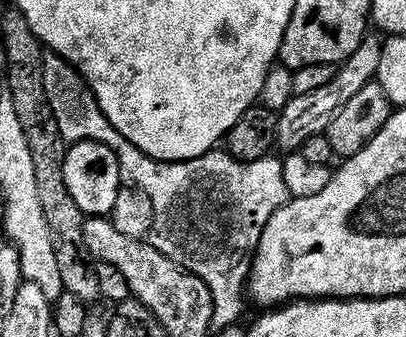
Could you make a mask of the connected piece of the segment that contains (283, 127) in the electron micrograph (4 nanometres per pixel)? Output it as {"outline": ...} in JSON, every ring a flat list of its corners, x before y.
{"outline":[[374,35,368,36,361,47,357,47,348,61,343,62,341,68,336,72,335,78,317,91,309,91,309,95,294,97,283,110,279,112,277,123,276,146,287,155,298,154,309,143,309,139,324,136,327,128,341,115,342,109,361,92,361,87,372,84,377,78,377,67,381,67,381,51,383,46,380,38]]}

